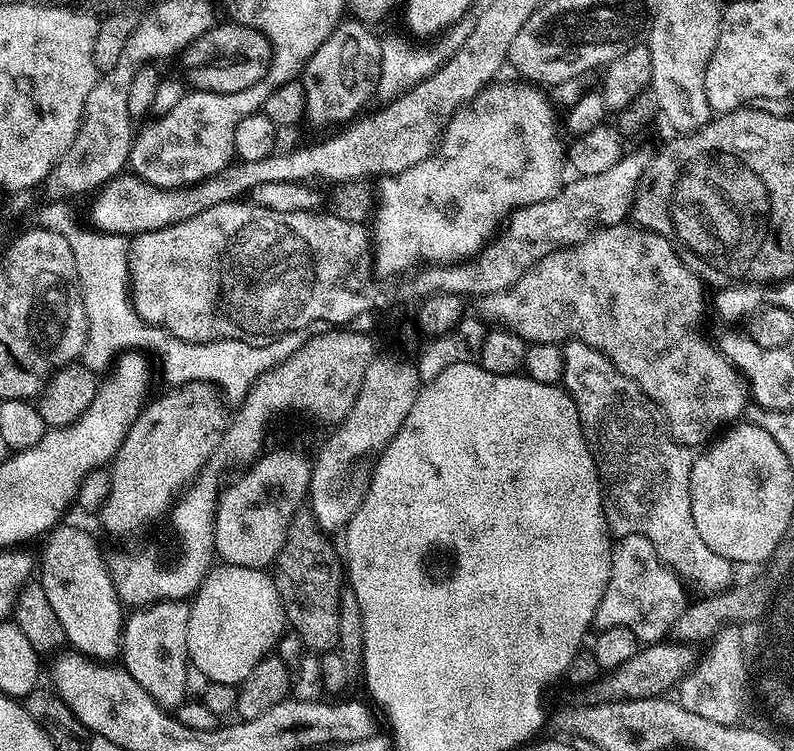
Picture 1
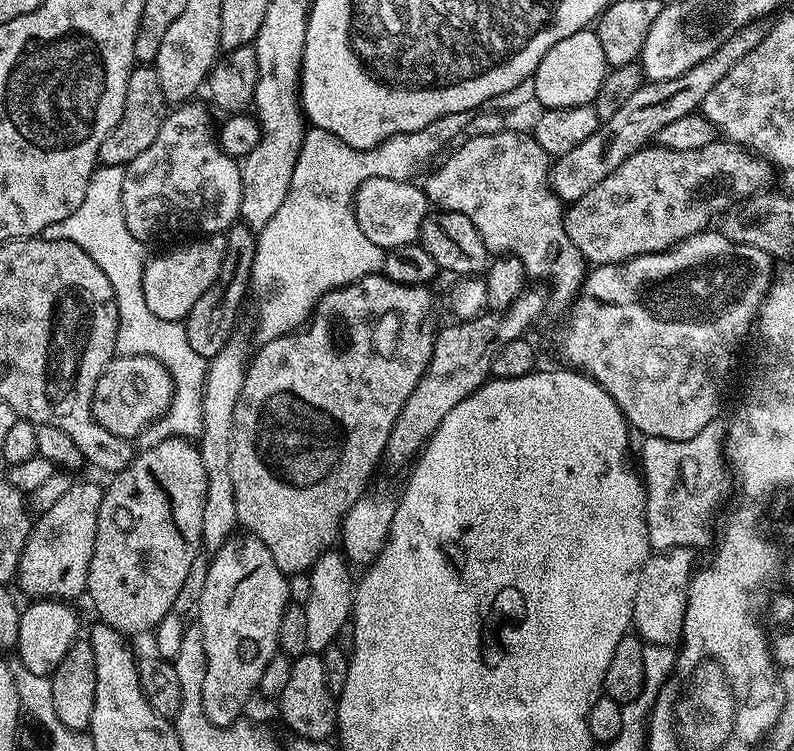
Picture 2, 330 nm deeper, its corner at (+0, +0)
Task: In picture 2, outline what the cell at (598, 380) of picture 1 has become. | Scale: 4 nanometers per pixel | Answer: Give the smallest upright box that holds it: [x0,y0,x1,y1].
[423,130,586,305]

